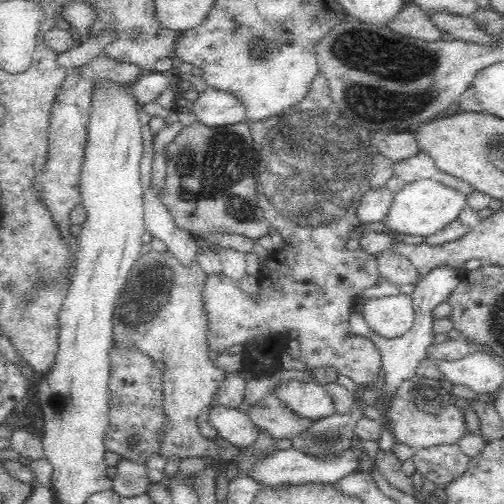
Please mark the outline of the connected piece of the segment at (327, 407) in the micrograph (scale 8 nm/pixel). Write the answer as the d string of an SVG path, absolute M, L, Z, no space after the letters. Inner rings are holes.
M284 379L276 385L277 398L300 417L314 422L335 413L332 397L321 384Z

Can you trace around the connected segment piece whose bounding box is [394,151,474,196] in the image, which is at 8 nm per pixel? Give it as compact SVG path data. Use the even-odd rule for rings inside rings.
M422 151L410 158L406 158L406 160L394 163L394 172L406 184L418 179L432 178L440 181L442 184L459 189L460 192L463 192L467 196L474 191L474 188L470 184L465 183L464 180L457 179L456 176L438 170L434 159Z

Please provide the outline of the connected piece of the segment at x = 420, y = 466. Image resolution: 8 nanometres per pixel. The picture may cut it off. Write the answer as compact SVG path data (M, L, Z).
M440 444L416 450L412 460L416 472L424 475L425 481L445 489L464 475L471 459L462 453L459 445Z

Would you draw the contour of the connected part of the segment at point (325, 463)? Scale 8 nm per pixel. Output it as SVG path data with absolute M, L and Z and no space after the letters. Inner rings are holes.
M290 448L289 450L277 450L272 452L266 459L261 458L256 465L250 466L248 473L258 484L262 484L266 487L300 485L307 484L308 482L320 482L320 484L331 482L331 484L339 484L342 478L359 470L360 456L360 450L358 448L352 448L340 459L320 460L305 455L304 452L298 452L294 448Z

